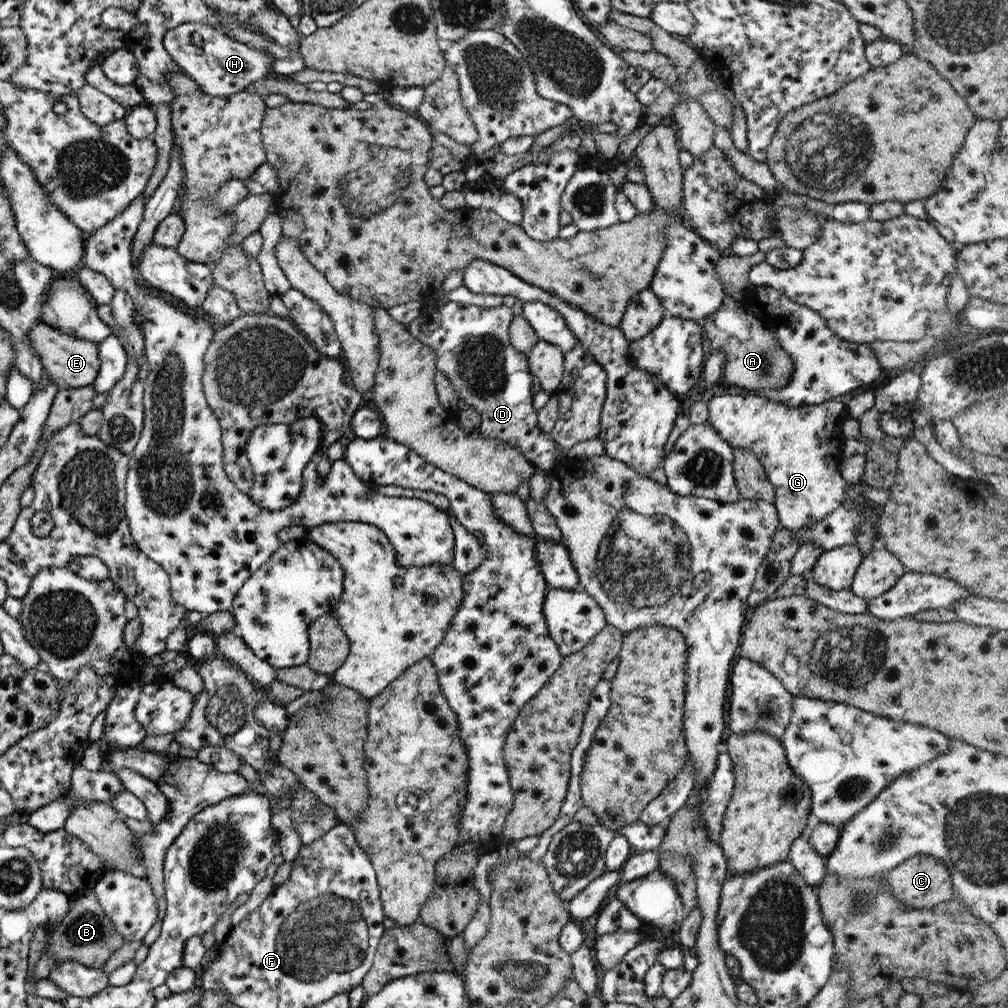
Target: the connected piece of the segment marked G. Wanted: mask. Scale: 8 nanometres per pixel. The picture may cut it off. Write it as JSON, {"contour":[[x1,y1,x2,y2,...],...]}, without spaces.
{"contour":[[720,395,707,402,709,417,707,420,718,431,718,434,730,443,732,448,750,449,765,468,768,482,775,492,773,506,776,508,778,522,784,529,800,531,812,528,822,522,846,500,846,490,852,486,840,474,842,444,846,439,841,432,843,420,849,418,847,397,832,398,819,405,789,407,769,401,766,397,755,395]]}

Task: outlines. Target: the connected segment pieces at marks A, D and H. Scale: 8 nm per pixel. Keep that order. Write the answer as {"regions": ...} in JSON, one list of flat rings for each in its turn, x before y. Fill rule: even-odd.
{"regions":[[[727,294,722,306,719,306,718,310,715,310,710,316,698,320,698,324,703,326,706,352,712,354,716,349,722,349,727,354,723,376,730,384,745,389,782,390,792,380,795,371,792,357,781,347,773,330,768,328,761,318,752,313,744,303]],[[448,301,442,306,428,305,422,313,407,324,409,333,420,342,432,348,435,354,436,370,450,381,459,400,465,402,465,408,474,408,481,418,481,436,497,438,517,448,534,465,551,475,556,464,567,460,566,452,557,448,548,433,542,433,538,427,538,412,532,406,532,384,534,375,529,369,526,355,518,352,509,341,509,326,514,317,513,310,506,305,483,308,477,305,462,305]],[[182,24,164,34,163,46,172,60,184,74,206,95,230,96,244,91,252,82,272,75,272,63,276,59,269,53,256,50,251,45,241,44,232,38,226,38,208,24],[199,34,201,42,192,44,191,38]]]}

